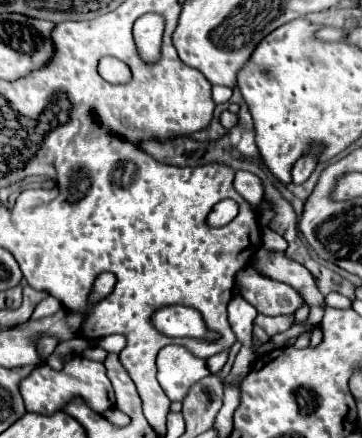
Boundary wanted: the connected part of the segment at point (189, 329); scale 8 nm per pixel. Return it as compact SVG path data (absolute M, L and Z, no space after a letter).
M185 305L161 307L151 315L151 325L167 337L205 337L205 325L199 311Z

